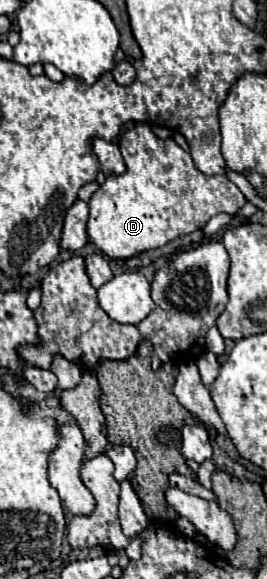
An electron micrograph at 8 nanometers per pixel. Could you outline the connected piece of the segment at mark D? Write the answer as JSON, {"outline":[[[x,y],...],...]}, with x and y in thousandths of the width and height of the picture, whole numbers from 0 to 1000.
{"outline":[[[506,214],[506,221],[468,228],[461,238],[446,242],[446,256],[453,266],[468,269],[476,297],[453,304],[401,307],[393,318],[348,335],[333,349],[333,383],[326,383],[326,404],[341,418],[408,446],[476,449],[528,435],[603,428],[670,408],[760,394],[775,380],[798,377],[805,370],[843,366],[880,373],[895,359],[910,359],[925,349],[910,332],[850,304],[768,304],[730,290],[708,263],[693,263],[648,238],[603,242],[543,214]]]}

